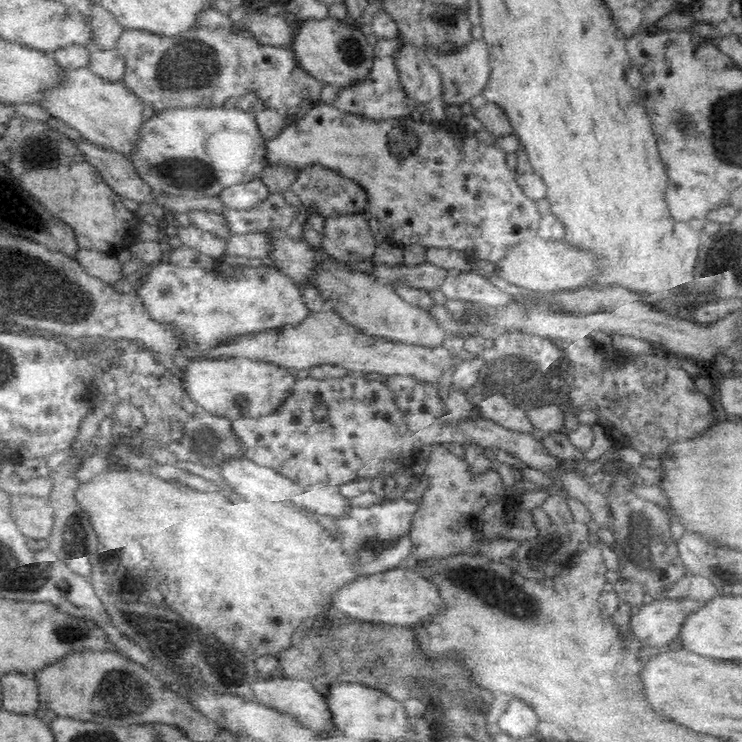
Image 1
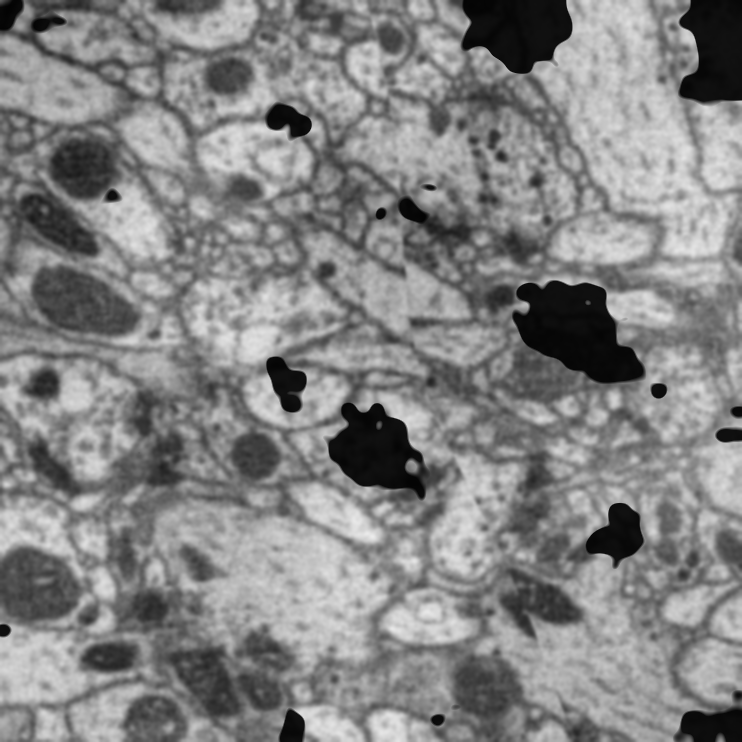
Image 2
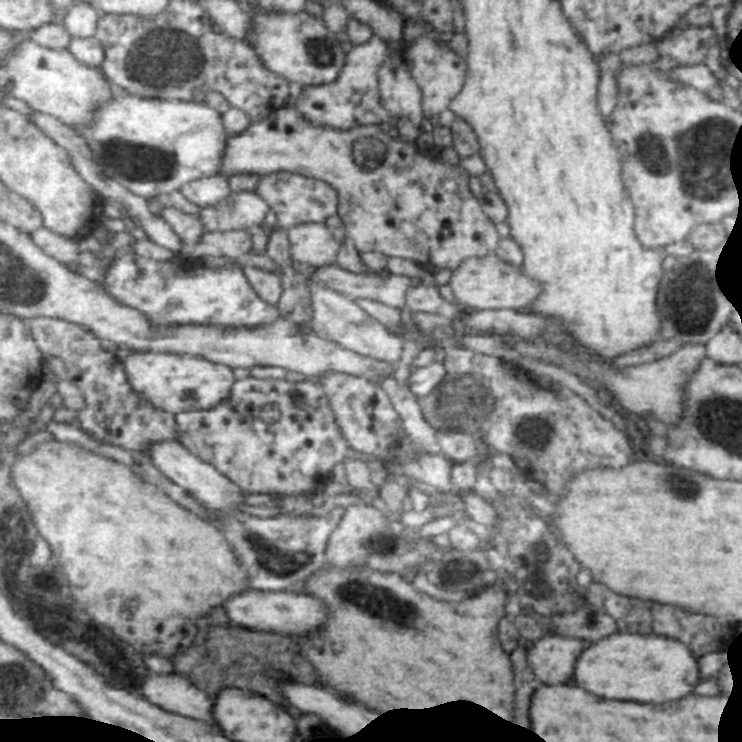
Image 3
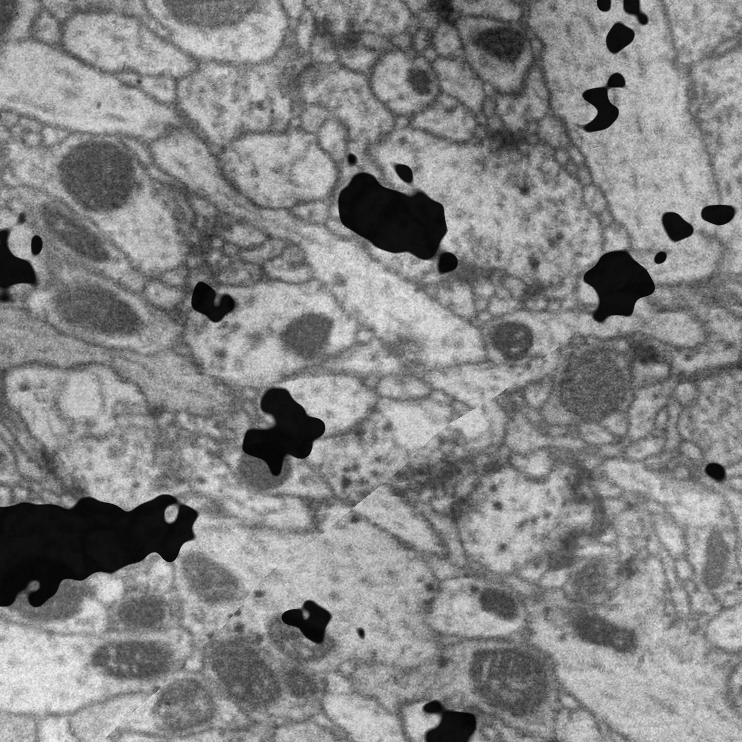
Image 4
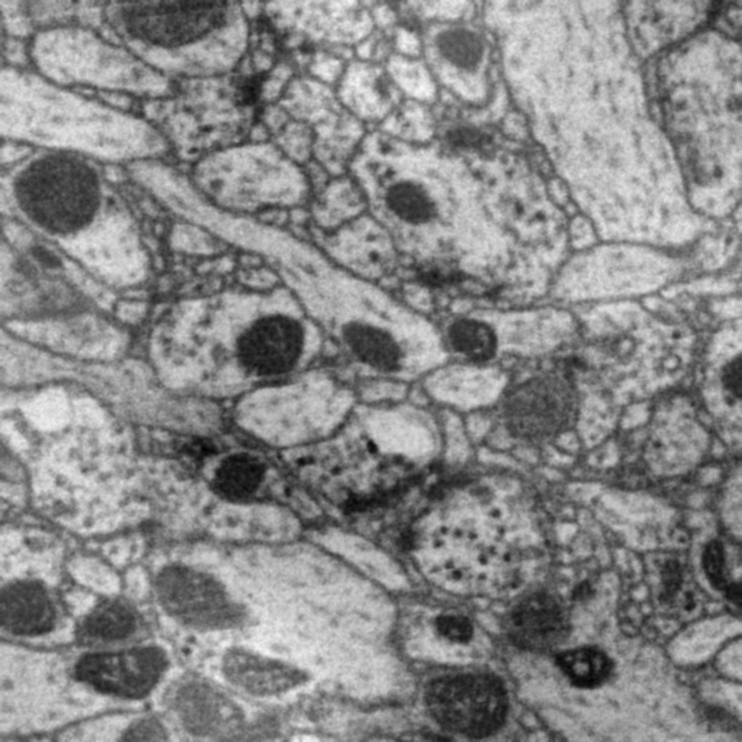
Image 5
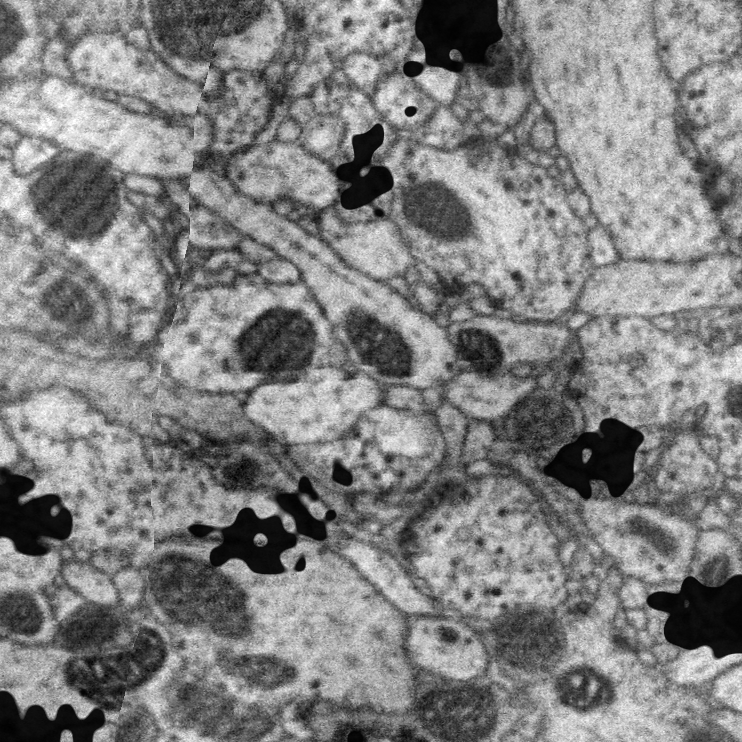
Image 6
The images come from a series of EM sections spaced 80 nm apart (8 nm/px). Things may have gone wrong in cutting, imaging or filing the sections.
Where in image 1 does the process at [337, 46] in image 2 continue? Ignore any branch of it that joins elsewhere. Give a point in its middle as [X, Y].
[274, 31]

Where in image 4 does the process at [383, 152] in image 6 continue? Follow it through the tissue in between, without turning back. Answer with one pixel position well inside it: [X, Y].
[226, 102]

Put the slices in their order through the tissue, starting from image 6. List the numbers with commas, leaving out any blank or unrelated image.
6, 5, 4, 2, 1, 3

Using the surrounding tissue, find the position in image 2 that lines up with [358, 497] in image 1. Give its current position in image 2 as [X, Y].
[380, 518]

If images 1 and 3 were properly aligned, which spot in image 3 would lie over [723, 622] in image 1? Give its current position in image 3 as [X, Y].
[626, 663]

